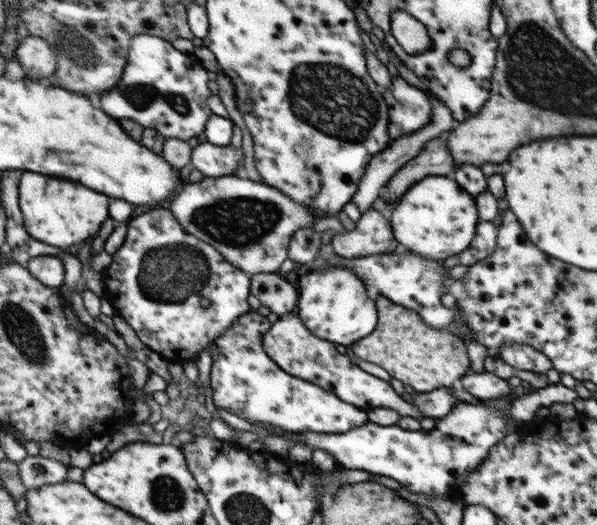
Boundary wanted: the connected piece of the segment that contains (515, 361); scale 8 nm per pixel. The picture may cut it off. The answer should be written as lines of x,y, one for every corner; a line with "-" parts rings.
526,344
502,345
497,356
518,371
528,370
528,372
546,374
550,368
554,368
548,356

